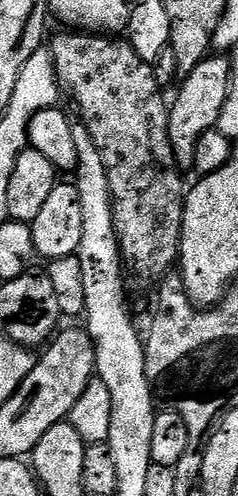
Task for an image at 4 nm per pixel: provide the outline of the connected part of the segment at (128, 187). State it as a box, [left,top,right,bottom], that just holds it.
[49,30,185,282]

